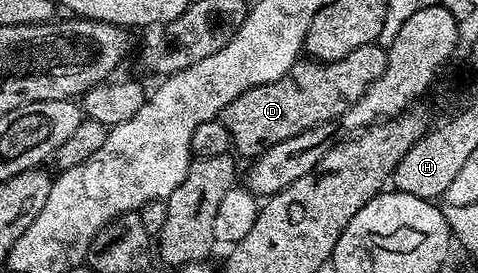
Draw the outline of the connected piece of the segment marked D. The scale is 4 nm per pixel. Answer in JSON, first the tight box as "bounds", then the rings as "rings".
{"bounds":[220,43,386,157],"rings":[[[369,43],[331,63],[299,61],[283,79],[268,85],[256,85],[240,93],[240,97],[225,107],[220,116],[224,129],[230,134],[233,150],[239,156],[257,157],[272,145],[296,137],[296,133],[339,119],[349,107],[356,105],[356,101],[360,101],[360,97],[364,97],[376,77],[384,73],[386,53],[385,46]]]}

